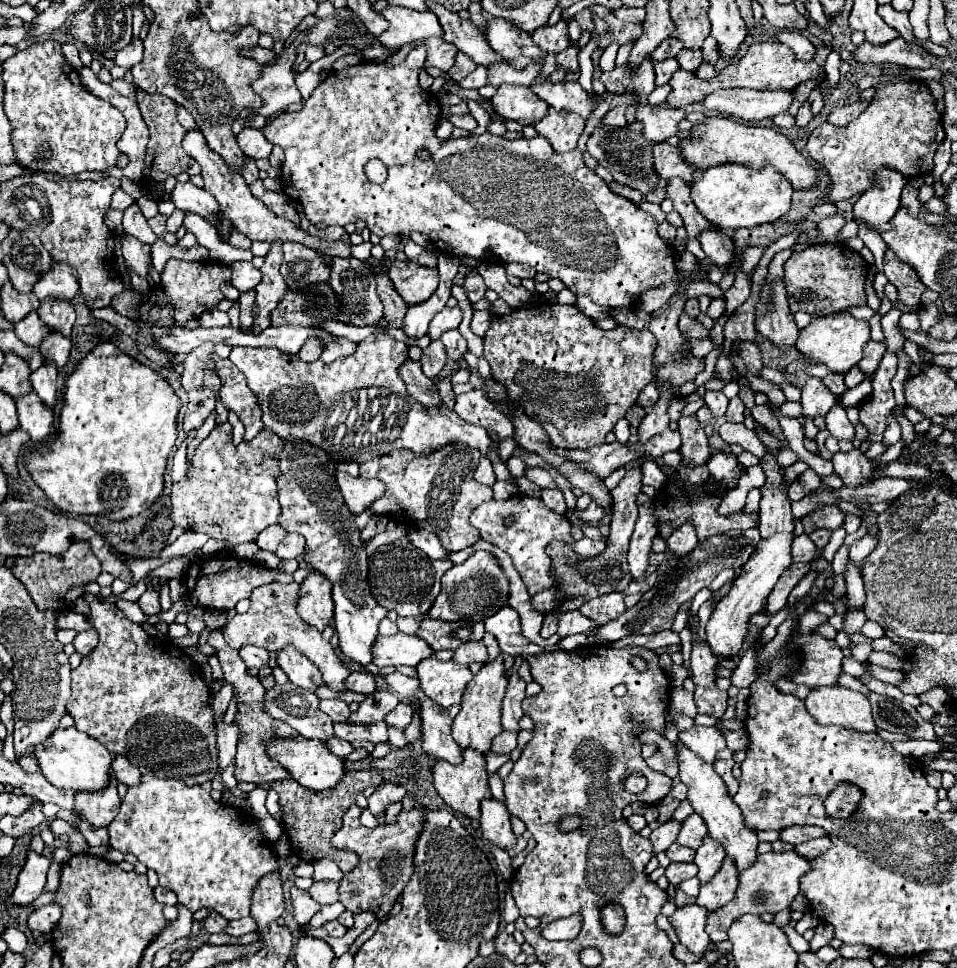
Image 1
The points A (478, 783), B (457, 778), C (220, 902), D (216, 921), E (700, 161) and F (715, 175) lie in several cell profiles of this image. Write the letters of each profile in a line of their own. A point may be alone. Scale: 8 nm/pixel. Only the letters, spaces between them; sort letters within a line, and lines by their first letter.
A B
C
D
E
F

